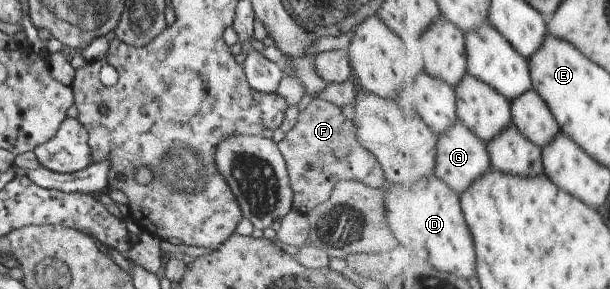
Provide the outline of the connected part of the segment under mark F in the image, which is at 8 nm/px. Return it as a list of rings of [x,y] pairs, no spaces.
[[[311,99],[297,115],[297,120],[289,132],[284,133],[283,139],[276,143],[283,157],[289,187],[292,190],[292,209],[301,214],[313,210],[317,204],[321,204],[330,194],[334,184],[341,179],[348,181],[358,178],[366,182],[369,188],[381,188],[385,186],[383,172],[375,160],[375,156],[364,150],[356,139],[351,121],[345,120],[341,108],[321,99]]]

